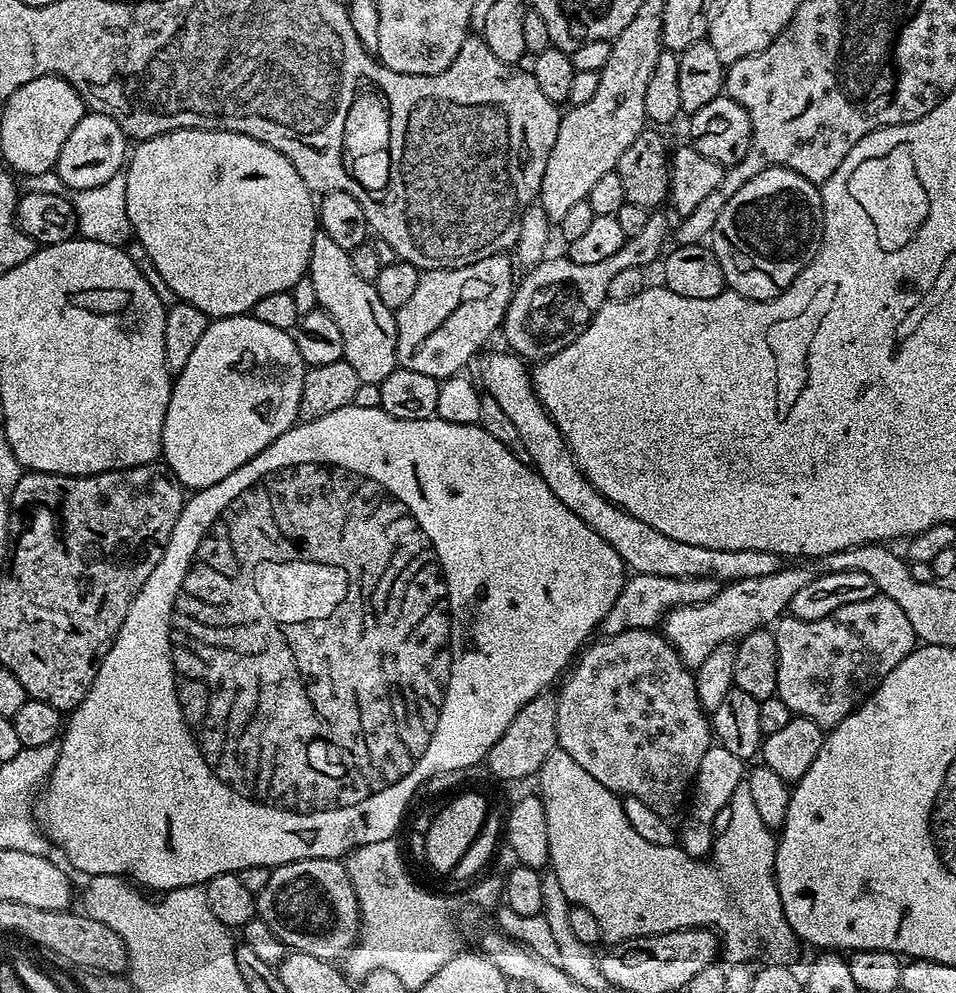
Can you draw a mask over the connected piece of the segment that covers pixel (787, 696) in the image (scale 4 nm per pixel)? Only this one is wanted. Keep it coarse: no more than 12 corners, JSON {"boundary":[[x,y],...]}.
{"boundary":[[892,599],[774,625],[776,695],[838,727],[918,641]]}

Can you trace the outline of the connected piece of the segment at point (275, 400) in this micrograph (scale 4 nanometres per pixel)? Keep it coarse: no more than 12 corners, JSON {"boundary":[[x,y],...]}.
{"boundary":[[213,319],[172,381],[167,471],[214,486],[297,423],[291,331]]}

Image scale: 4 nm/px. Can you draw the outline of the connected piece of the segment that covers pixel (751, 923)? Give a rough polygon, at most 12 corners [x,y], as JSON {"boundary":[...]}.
{"boundary":[[570,754],[540,767],[550,872],[605,941],[713,928],[795,965],[747,782],[707,859],[646,842]]}

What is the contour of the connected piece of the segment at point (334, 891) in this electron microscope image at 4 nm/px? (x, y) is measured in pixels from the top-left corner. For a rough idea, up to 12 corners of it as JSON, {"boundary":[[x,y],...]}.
{"boundary":[[339,859],[273,868],[256,914],[289,949],[339,961],[360,907]]}

